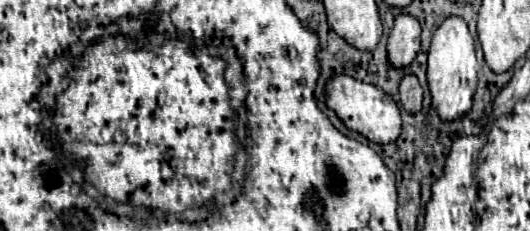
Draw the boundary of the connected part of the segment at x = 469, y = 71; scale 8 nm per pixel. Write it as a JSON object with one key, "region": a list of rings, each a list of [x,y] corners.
{"region":[[[451,16],[433,34],[429,48],[427,82],[433,98],[433,108],[437,110],[441,120],[461,120],[463,116],[467,116],[467,112],[471,112],[471,100],[477,88],[477,60],[473,38],[465,20]]]}

